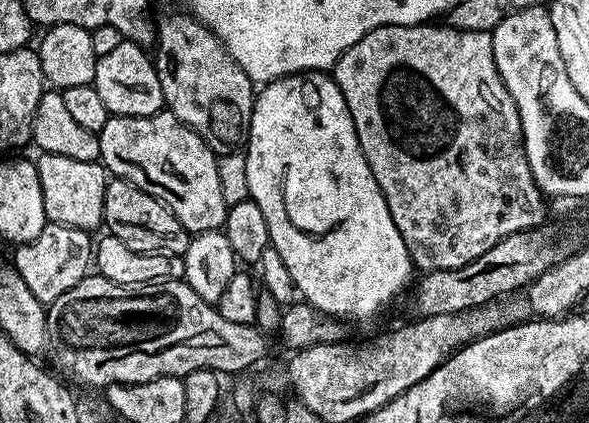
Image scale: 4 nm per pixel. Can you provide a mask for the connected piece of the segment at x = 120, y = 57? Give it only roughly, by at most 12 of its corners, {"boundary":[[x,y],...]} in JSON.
{"boundary":[[131,40],[98,57],[112,116],[163,111],[151,53]]}

